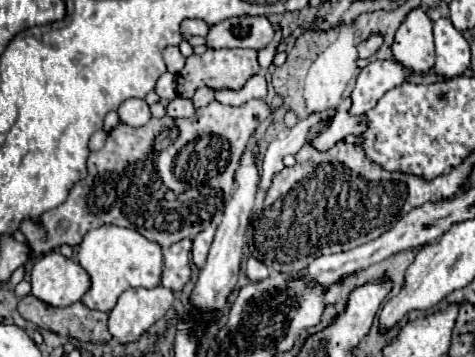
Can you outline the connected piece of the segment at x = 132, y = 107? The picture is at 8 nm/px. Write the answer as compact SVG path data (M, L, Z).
M130 98L118 106L118 116L128 126L144 126L150 120L148 104L140 98Z

